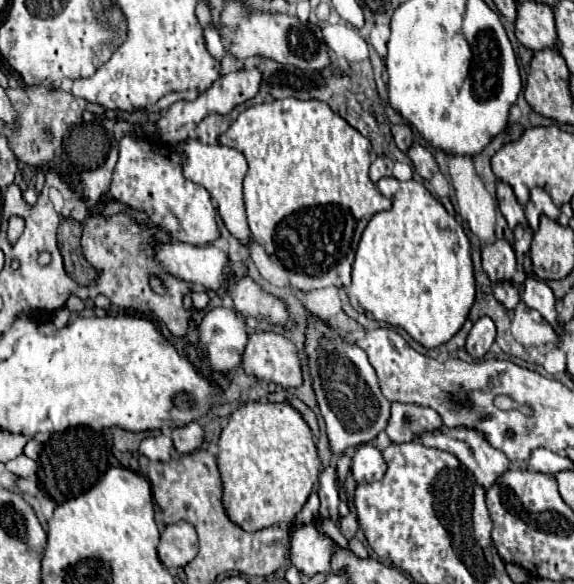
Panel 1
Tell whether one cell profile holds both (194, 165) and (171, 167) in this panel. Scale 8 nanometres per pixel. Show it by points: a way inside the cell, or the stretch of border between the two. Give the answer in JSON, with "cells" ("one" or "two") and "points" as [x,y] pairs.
{"cells":"two","points":[[175,147],[182,155],[182,158],[184,158],[183,175],[189,181],[202,185],[209,191],[218,214]]}

